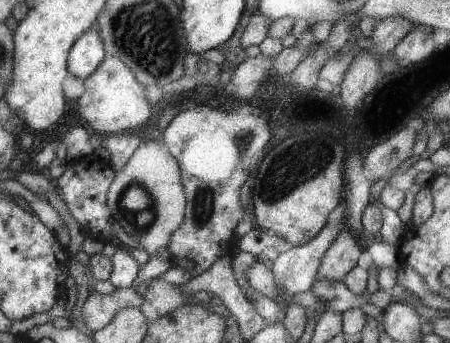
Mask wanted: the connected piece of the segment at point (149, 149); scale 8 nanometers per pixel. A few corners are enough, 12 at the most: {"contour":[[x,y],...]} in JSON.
{"contour":[[147,137],[115,173],[110,216],[148,256],[185,216],[177,160]]}

